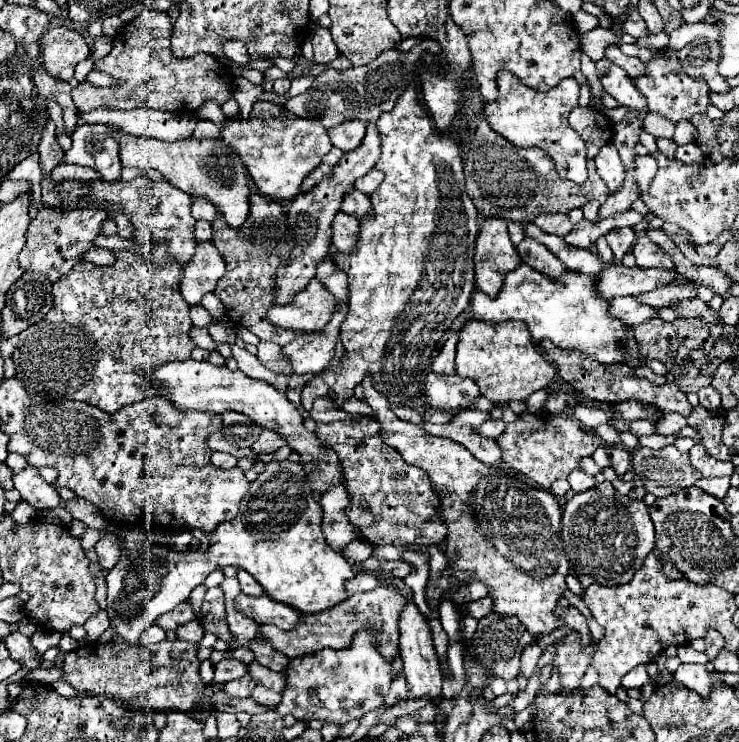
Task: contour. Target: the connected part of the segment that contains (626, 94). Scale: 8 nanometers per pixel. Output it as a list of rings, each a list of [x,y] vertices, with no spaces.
[[[600,60],[600,62],[596,62],[596,72],[598,72],[598,78],[600,78],[604,90],[612,98],[616,98],[620,106],[628,106],[630,110],[648,114],[646,100],[642,100],[642,94],[634,88],[626,70],[622,70],[616,64],[610,64],[608,60]]]

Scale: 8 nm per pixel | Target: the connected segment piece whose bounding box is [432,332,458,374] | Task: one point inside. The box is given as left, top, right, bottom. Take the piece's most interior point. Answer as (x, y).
(444, 364)

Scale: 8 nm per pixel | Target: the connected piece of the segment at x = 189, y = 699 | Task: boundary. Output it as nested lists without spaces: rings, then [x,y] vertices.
[[[120,638],[92,642],[66,654],[62,678],[80,692],[108,696],[132,710],[154,708],[162,712],[190,712],[206,690],[206,684],[200,678],[198,650],[198,644],[184,640],[162,644],[162,648],[154,648],[154,652],[142,644],[128,644]]]

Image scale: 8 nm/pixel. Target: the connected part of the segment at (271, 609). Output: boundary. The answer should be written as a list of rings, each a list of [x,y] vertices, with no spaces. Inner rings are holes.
[[[240,594],[234,600],[234,608],[248,618],[252,618],[256,624],[274,624],[282,630],[294,628],[298,624],[298,612],[292,608],[286,608],[286,604],[278,604],[276,600],[270,600],[268,596],[246,596]]]

